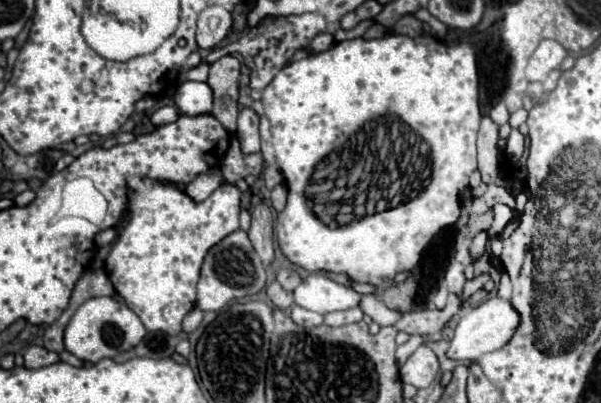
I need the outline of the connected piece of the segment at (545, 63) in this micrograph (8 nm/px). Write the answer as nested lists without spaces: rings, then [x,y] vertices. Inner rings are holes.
[[[545,39],[539,43],[535,53],[529,57],[529,65],[525,69],[525,75],[529,81],[545,81],[545,77],[561,65],[561,61],[567,57],[567,49],[555,41]]]

